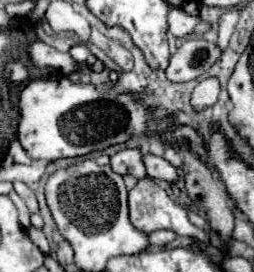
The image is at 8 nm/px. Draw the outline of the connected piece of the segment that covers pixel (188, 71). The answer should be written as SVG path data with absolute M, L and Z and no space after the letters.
M194 37L184 41L178 51L170 57L170 65L166 69L166 77L174 83L184 83L206 73L222 55L222 49L206 41L202 37Z

